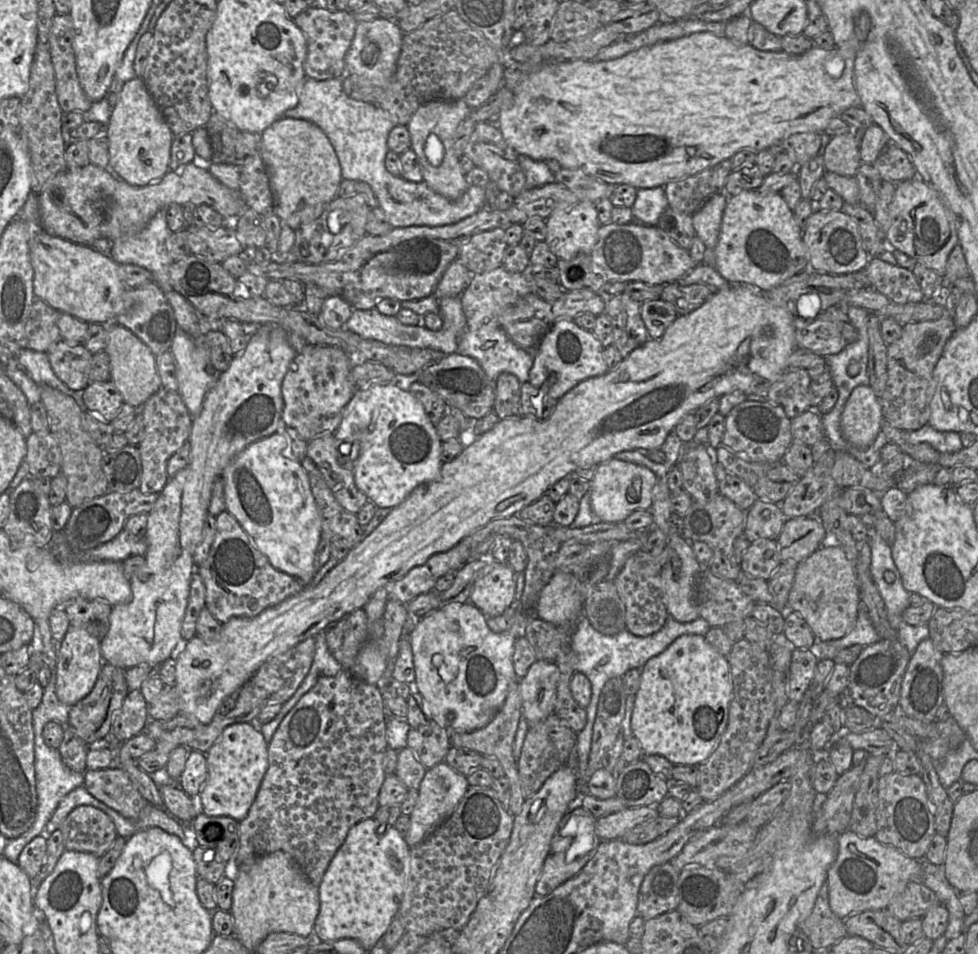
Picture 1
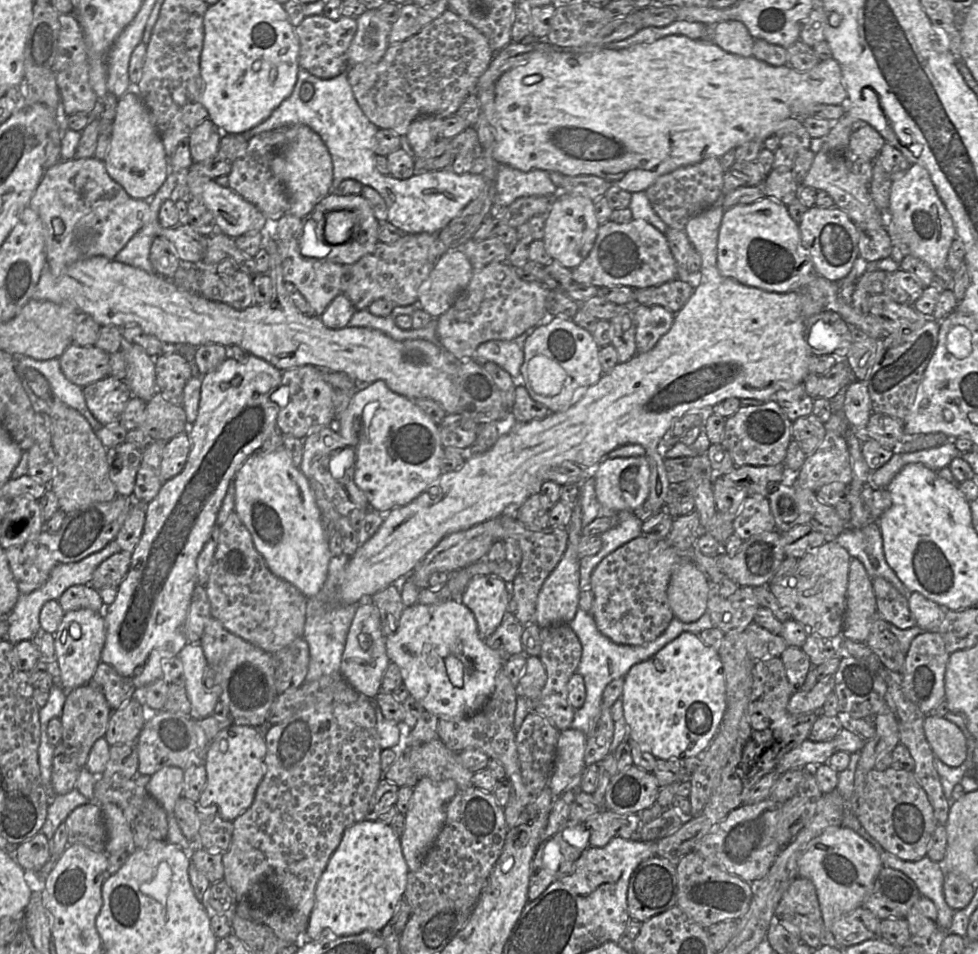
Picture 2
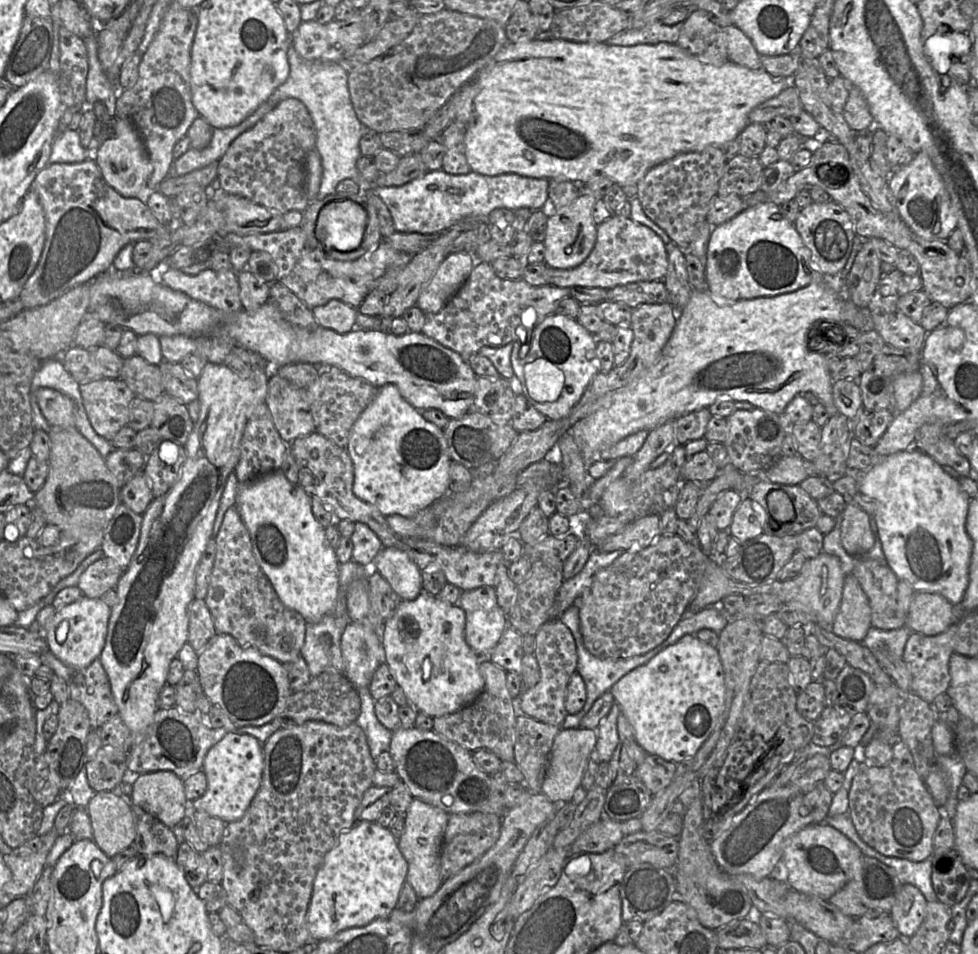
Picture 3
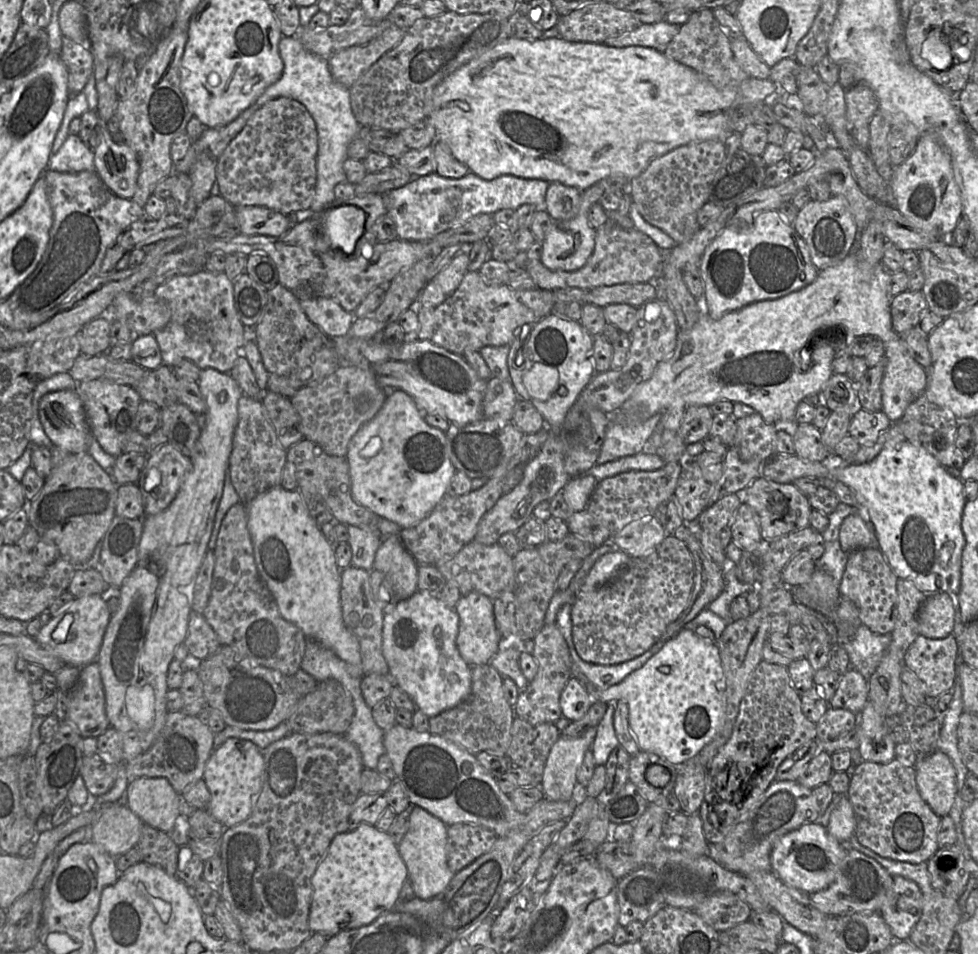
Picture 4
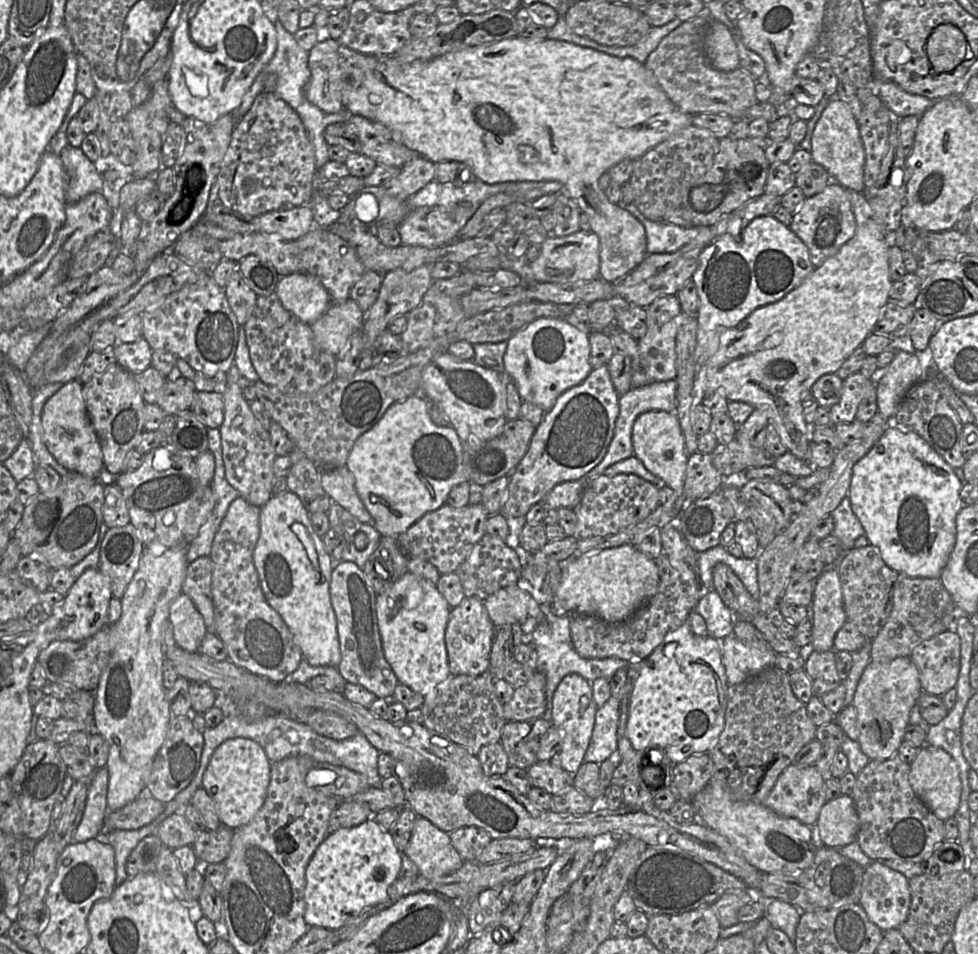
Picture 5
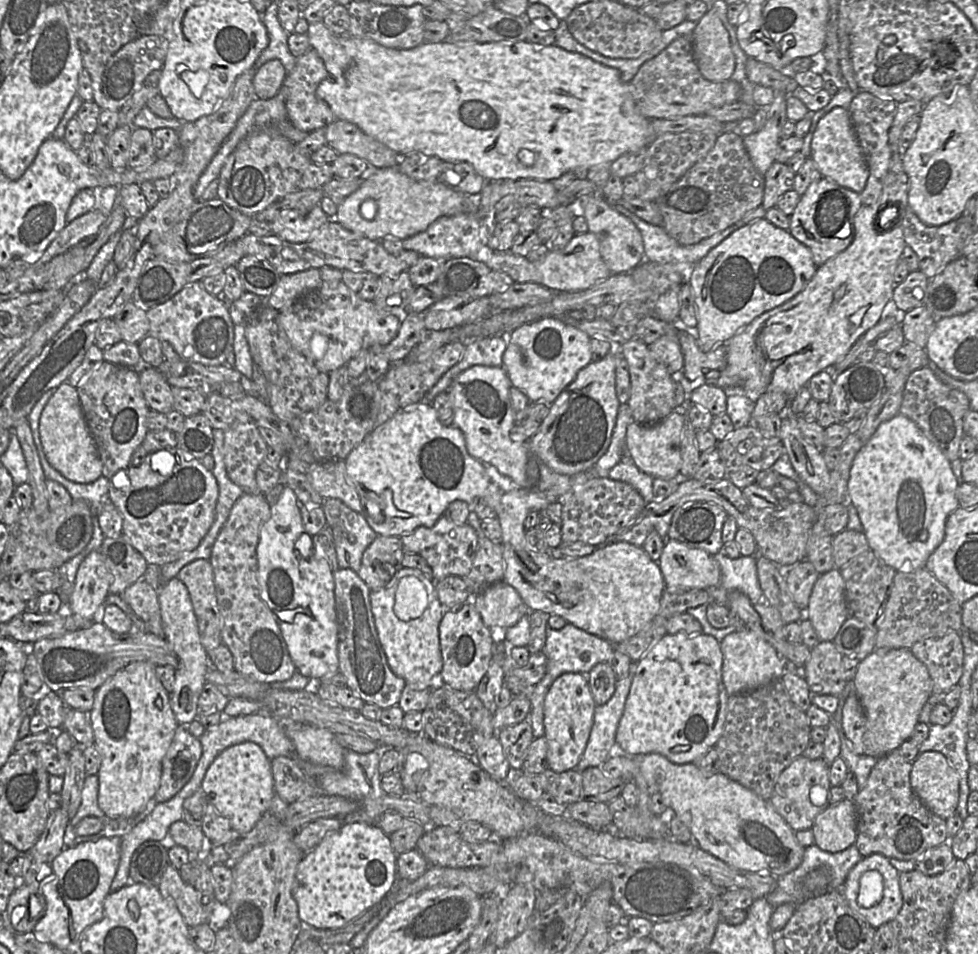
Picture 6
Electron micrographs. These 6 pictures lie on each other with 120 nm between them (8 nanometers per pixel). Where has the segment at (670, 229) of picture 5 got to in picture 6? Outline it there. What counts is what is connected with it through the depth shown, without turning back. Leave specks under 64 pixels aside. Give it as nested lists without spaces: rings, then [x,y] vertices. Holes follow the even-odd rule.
[[[619,203],[613,207],[620,214],[629,218],[641,232],[645,260],[660,264],[689,263],[695,265],[732,232],[742,227],[735,223],[699,243],[684,246],[670,237],[662,226],[642,220]]]

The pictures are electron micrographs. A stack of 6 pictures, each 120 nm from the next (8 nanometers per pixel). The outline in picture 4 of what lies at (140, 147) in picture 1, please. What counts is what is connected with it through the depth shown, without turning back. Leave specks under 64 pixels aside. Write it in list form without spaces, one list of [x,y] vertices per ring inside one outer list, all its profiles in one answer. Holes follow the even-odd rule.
[[[108,127],[101,128],[101,141],[94,150],[96,172],[115,195],[132,199],[137,188],[139,162],[135,152],[112,140]]]

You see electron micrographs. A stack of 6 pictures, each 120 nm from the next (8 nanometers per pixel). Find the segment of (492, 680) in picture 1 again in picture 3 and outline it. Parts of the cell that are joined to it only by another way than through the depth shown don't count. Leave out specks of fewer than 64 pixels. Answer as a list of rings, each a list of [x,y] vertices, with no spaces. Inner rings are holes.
[[[421,592],[414,600],[402,600],[394,614],[384,621],[382,645],[385,663],[390,668],[397,685],[403,689],[418,712],[432,718],[454,713],[473,703],[485,686],[485,680],[479,671],[482,659],[467,644],[464,638],[466,615],[458,604],[451,604],[438,597]]]

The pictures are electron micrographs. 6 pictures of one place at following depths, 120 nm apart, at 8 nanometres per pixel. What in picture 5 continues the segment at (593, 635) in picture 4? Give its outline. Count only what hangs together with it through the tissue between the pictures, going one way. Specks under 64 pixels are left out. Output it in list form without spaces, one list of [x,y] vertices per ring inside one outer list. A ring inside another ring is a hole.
[[[663,552],[655,562],[660,578],[658,591],[629,619],[609,623],[593,615],[570,614],[571,639],[581,657],[619,658],[629,664],[643,661],[661,644],[668,633],[677,630],[687,620],[703,595],[698,579],[698,565],[693,569],[684,561],[669,561]]]

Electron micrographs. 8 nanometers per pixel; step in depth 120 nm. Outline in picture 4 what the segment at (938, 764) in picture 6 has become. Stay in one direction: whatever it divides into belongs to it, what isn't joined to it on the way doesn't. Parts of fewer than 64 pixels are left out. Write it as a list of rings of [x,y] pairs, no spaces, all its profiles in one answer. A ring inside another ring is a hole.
[[[935,749],[919,756],[914,769],[922,799],[939,817],[949,815],[956,796],[956,770],[951,759]]]

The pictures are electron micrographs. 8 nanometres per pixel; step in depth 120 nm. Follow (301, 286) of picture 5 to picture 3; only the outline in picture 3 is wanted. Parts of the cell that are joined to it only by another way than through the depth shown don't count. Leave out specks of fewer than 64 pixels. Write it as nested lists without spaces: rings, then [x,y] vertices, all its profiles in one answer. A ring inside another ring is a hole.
[[[330,300],[327,304],[312,310],[319,326],[345,334],[356,328],[358,310],[340,300]]]

